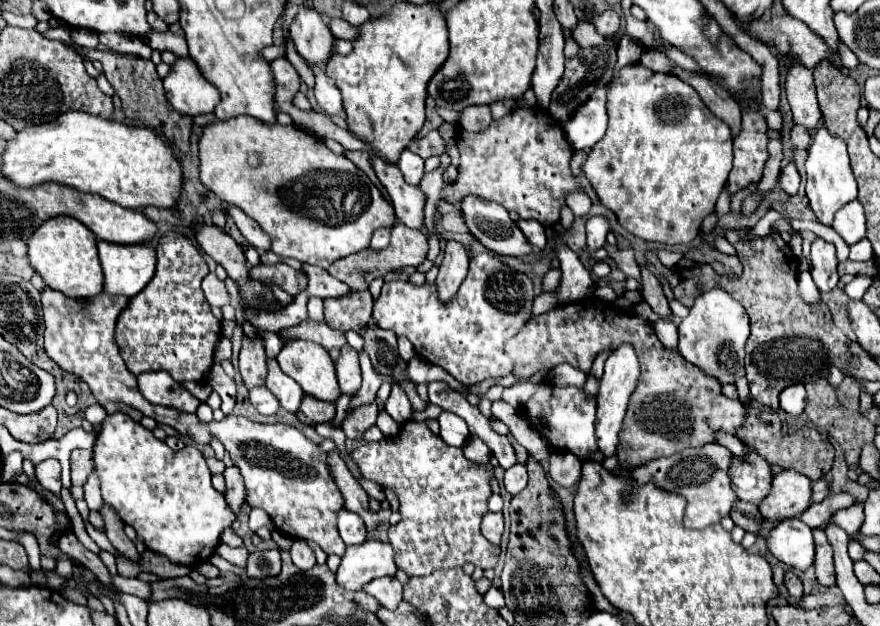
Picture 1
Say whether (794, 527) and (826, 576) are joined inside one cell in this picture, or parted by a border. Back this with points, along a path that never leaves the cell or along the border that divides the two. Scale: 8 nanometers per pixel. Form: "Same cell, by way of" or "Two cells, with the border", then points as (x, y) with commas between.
Two cells, with the border (812, 530), (815, 545), (813, 566)

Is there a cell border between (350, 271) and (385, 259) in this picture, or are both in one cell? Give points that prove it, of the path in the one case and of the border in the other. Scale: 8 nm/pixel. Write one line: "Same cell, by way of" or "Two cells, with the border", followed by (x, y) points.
Same cell, by way of (365, 264)

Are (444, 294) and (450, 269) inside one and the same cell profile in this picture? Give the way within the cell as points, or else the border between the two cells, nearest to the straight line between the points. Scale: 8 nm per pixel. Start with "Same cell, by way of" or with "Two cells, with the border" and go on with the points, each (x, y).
Same cell, by way of (449, 284)

